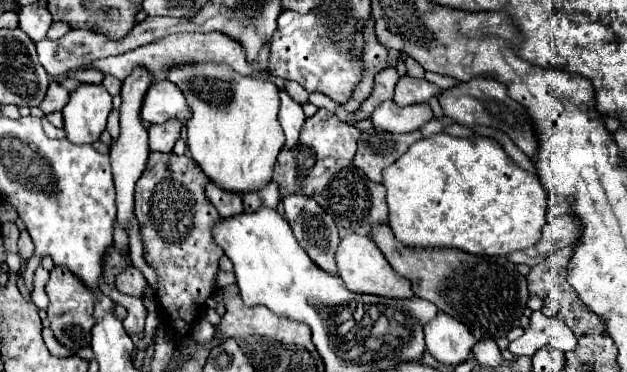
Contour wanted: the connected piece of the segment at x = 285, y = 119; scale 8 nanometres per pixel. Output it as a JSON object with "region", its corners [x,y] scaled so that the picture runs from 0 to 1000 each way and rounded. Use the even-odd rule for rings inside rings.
{"region":[[[447,245],[447,298],[443,298],[443,325],[453,347],[456,363],[456,395],[466,401],[475,384],[478,368],[478,347],[488,325],[488,309],[482,298],[482,282],[466,272],[466,261],[459,261],[459,250]]]}

